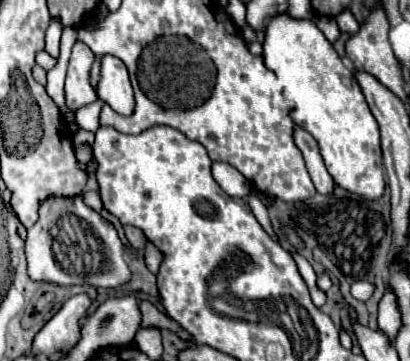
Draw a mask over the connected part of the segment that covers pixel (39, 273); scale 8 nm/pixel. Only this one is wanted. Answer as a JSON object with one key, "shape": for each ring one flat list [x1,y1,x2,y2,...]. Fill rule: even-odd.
{"shape":[[50,197,40,207,40,219,28,229,26,237,28,277,56,285,92,285,112,289,130,281,124,245,110,221,90,209,80,197],[76,215,90,227,54,227,62,217]]}

